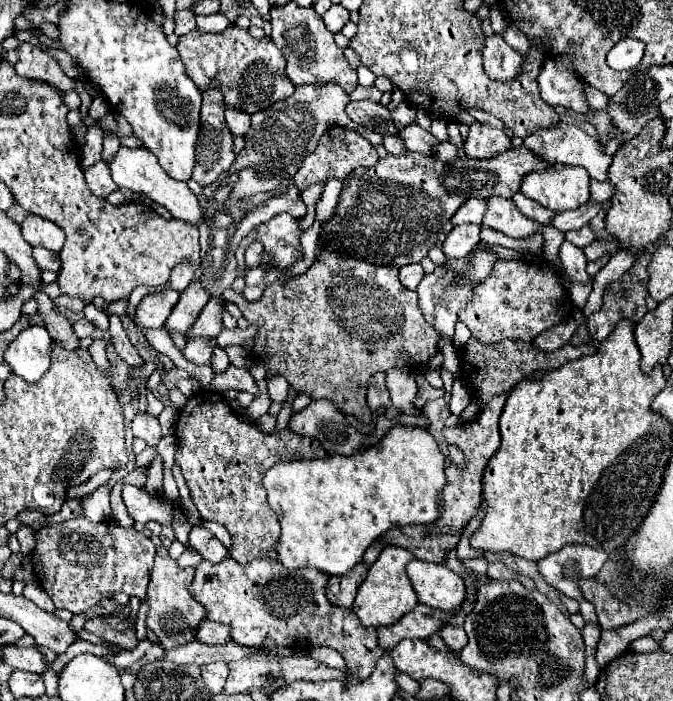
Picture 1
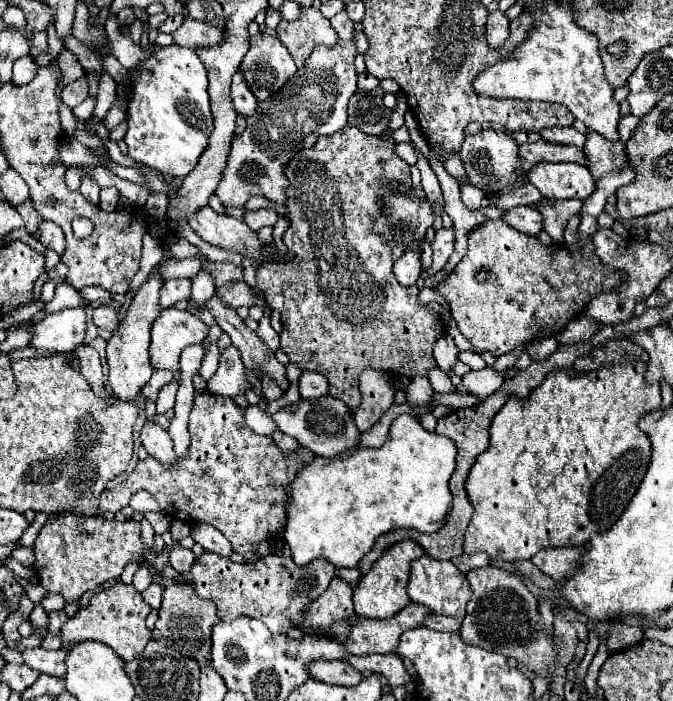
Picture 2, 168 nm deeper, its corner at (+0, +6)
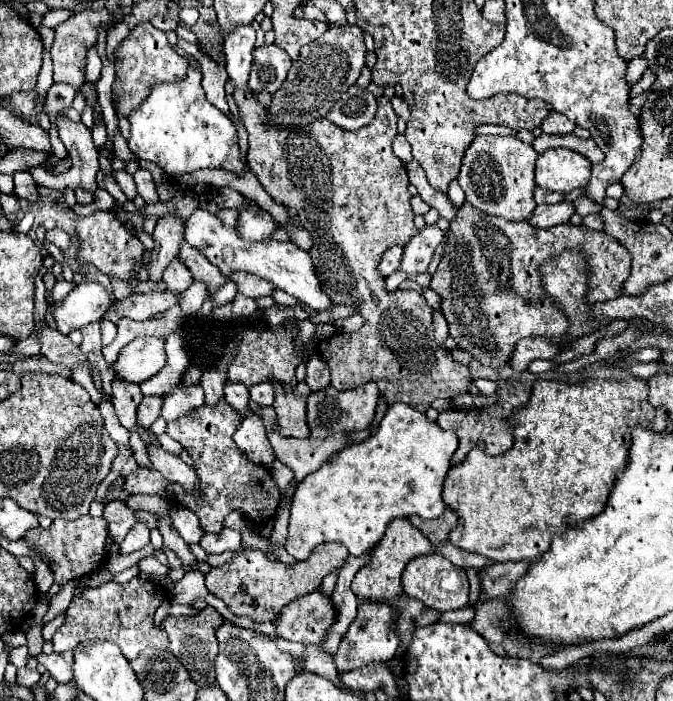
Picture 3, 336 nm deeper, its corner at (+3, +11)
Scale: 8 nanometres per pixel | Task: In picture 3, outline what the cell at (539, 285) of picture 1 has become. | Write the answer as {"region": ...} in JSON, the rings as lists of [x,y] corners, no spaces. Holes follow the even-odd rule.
{"region":[[[465,203],[457,217],[451,221],[451,227],[447,231],[447,247],[445,255],[441,259],[441,265],[437,273],[433,275],[431,289],[435,289],[441,299],[441,311],[449,323],[449,335],[455,339],[459,347],[469,351],[473,359],[477,359],[481,365],[487,367],[503,367],[509,359],[509,355],[515,351],[515,345],[523,337],[549,337],[557,339],[567,331],[567,317],[563,317],[563,309],[549,297],[549,293],[543,289],[543,273],[541,265],[545,261],[551,261],[559,257],[563,251],[573,249],[579,251],[589,261],[589,291],[587,301],[609,301],[621,295],[623,283],[629,277],[631,259],[623,245],[619,245],[611,235],[603,231],[591,231],[585,225],[575,227],[571,223],[561,223],[549,229],[537,229],[529,225],[527,221],[507,221],[497,215],[489,215],[485,211],[475,209],[471,203]],[[459,253],[467,255],[467,265],[459,261]]]}

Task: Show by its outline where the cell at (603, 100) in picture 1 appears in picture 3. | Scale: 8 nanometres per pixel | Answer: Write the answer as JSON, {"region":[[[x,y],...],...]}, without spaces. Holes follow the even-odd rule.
{"region":[[[639,57],[639,59],[629,61],[627,71],[625,71],[625,79],[627,79],[627,83],[629,83],[629,85],[635,85],[635,83],[639,81],[639,77],[645,73],[645,69],[647,69],[647,61],[645,61],[645,57]]]}

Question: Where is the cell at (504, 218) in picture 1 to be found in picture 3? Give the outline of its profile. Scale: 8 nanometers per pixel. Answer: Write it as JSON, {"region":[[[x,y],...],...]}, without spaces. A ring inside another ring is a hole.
{"region":[[[561,201],[557,205],[537,205],[533,215],[527,221],[537,229],[549,229],[553,225],[567,223],[573,213],[575,213],[575,207],[573,203],[567,203],[567,201]]]}

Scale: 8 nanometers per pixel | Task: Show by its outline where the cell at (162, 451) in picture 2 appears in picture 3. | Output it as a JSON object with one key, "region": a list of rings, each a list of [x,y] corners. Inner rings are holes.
{"region":[[[147,445],[147,455],[149,455],[149,461],[151,461],[153,469],[157,469],[163,477],[183,485],[187,491],[197,489],[199,481],[195,477],[193,467],[189,467],[179,455],[169,453],[161,445]]]}

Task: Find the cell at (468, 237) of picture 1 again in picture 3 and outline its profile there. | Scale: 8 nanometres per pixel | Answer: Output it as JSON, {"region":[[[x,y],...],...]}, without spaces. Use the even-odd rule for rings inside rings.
{"region":[[[425,225],[419,235],[415,235],[409,245],[405,247],[405,255],[403,255],[403,265],[401,271],[405,271],[407,275],[417,275],[417,273],[425,273],[435,247],[443,241],[445,233],[437,227],[437,225]]]}

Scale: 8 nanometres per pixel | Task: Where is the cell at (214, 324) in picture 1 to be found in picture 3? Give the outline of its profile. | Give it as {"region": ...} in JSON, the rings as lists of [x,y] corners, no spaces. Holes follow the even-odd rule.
{"region":[[[231,273],[229,279],[237,285],[237,293],[241,295],[247,295],[251,299],[257,299],[257,297],[263,297],[263,295],[271,295],[273,291],[273,285],[269,281],[263,281],[261,277],[255,277],[251,273]]]}

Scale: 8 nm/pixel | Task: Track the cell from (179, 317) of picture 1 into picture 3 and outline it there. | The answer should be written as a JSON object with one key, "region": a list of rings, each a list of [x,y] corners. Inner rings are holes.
{"region":[[[139,337],[125,345],[119,359],[111,365],[113,373],[123,381],[143,383],[157,375],[165,365],[165,339]]]}

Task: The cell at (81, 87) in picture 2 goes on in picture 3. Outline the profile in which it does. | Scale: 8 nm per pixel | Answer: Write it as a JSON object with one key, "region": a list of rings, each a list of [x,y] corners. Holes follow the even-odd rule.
{"region":[[[55,83],[47,91],[47,111],[49,113],[59,113],[61,109],[69,107],[77,95],[77,89],[67,85],[67,83]]]}

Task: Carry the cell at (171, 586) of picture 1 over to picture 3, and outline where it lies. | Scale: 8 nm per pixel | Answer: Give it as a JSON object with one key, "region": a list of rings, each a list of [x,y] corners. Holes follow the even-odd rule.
{"region":[[[205,607],[197,611],[195,615],[167,615],[161,623],[161,627],[169,635],[169,651],[185,665],[185,669],[191,673],[191,679],[201,685],[213,685],[215,683],[215,667],[213,661],[217,657],[217,641],[215,641],[215,629],[223,623],[223,617],[217,609]]]}

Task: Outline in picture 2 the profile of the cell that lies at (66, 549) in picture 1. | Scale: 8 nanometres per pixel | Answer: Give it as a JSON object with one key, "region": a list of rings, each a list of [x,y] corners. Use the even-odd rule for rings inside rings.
{"region":[[[56,516],[48,518],[32,546],[36,562],[34,572],[48,592],[62,594],[66,602],[78,600],[100,582],[120,578],[130,560],[142,560],[140,524],[136,520],[106,520],[102,516]]]}

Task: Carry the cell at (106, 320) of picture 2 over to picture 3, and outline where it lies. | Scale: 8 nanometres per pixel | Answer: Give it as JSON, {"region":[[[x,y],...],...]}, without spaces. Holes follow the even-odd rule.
{"region":[[[153,291],[149,295],[135,295],[133,293],[133,295],[129,295],[129,297],[121,299],[121,301],[115,301],[113,307],[115,307],[119,317],[145,321],[145,319],[151,319],[153,315],[163,313],[165,309],[177,305],[177,301],[179,301],[177,293]]]}

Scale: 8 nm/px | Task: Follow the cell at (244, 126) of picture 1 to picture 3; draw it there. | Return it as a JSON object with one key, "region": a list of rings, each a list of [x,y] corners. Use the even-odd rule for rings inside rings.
{"region":[[[243,25],[225,41],[225,57],[227,57],[227,75],[235,89],[247,91],[247,79],[251,69],[251,51],[255,49],[255,29],[251,25]]]}

